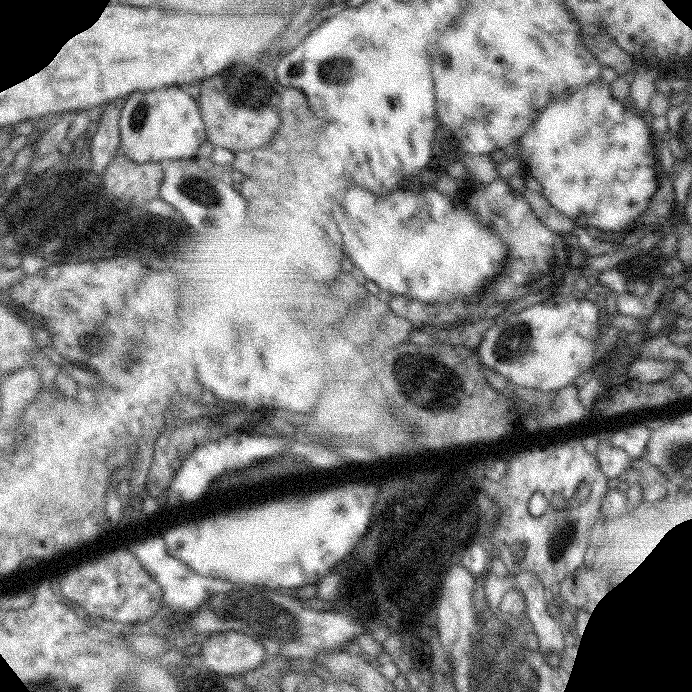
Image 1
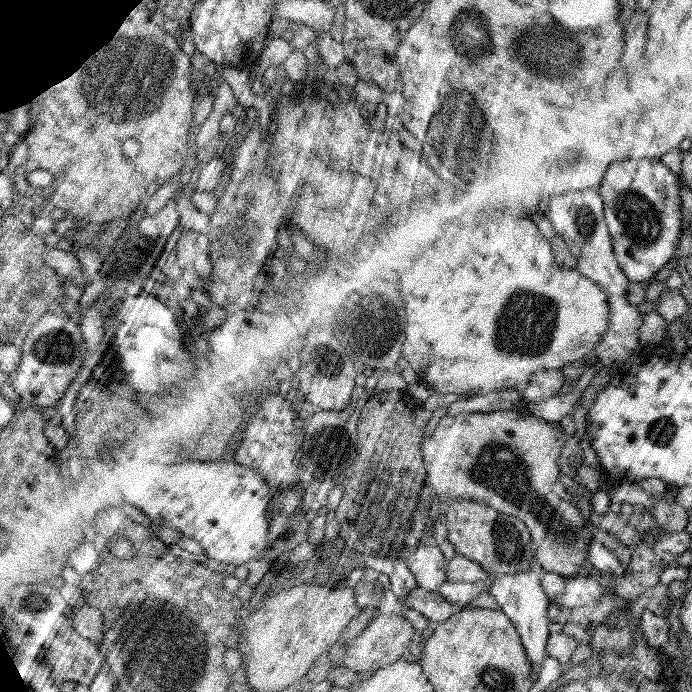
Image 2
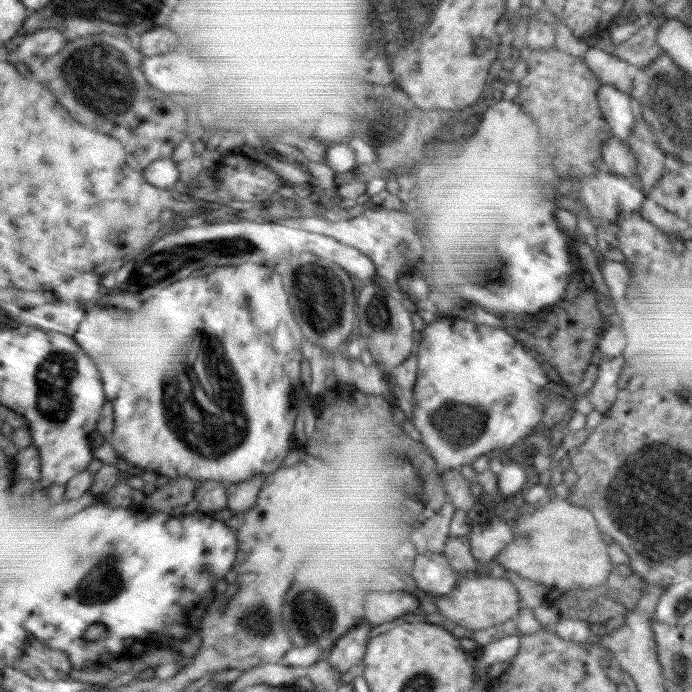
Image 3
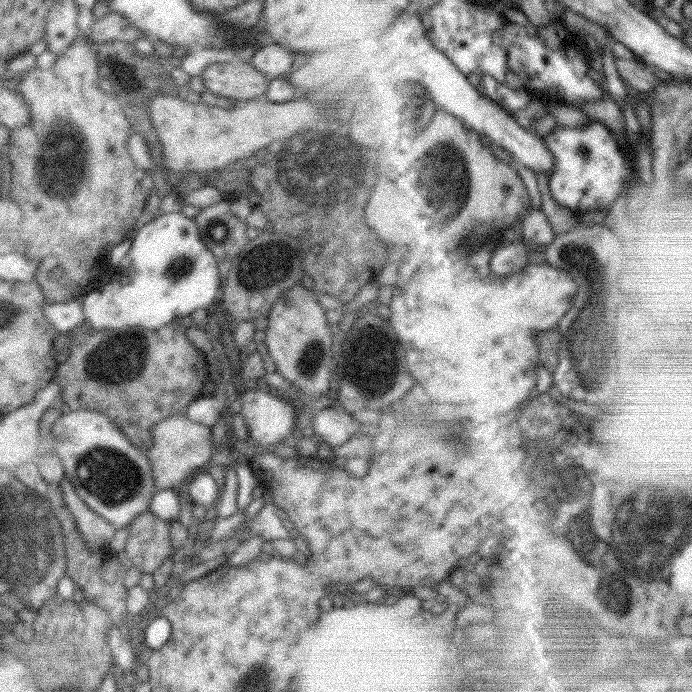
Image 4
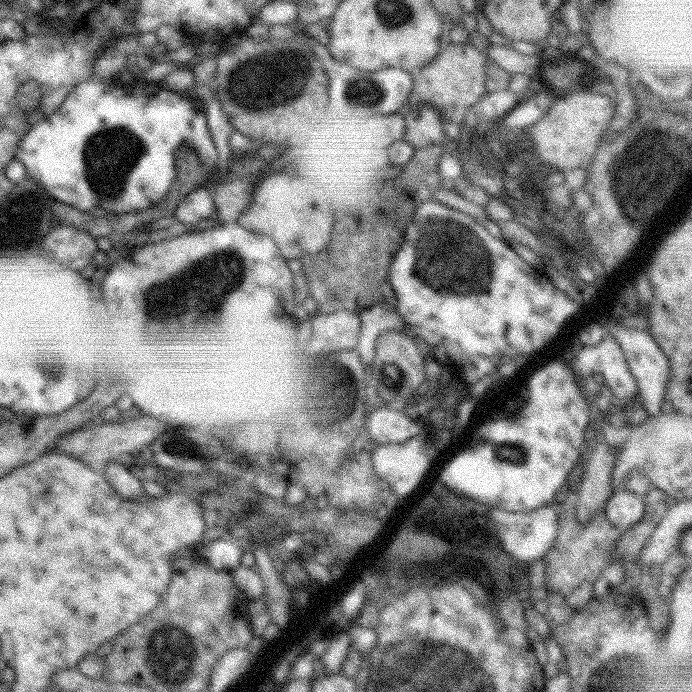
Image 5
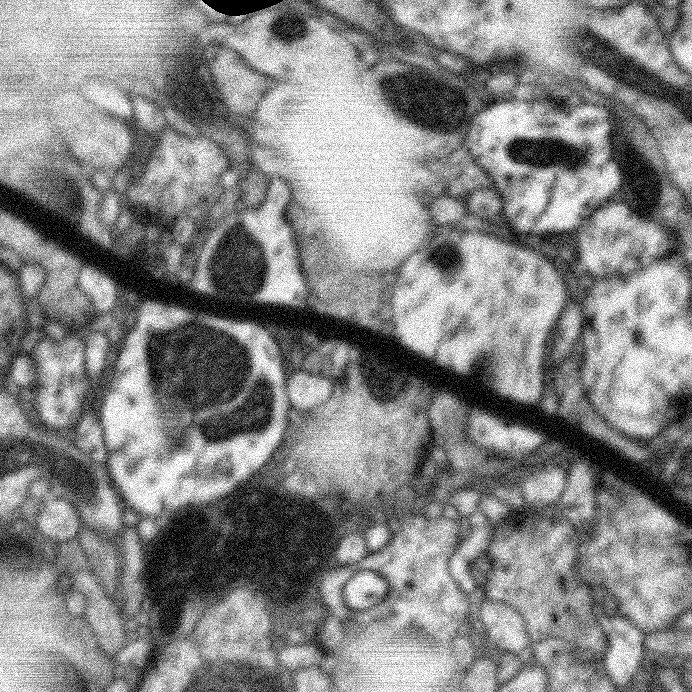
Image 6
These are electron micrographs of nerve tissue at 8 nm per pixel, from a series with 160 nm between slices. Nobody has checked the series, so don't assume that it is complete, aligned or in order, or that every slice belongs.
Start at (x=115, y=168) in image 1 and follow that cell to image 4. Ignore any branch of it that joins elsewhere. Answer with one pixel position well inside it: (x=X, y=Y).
(x=234, y=80)

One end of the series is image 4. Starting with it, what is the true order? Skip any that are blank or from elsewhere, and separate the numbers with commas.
4, 2, 3, 5, 6, 1

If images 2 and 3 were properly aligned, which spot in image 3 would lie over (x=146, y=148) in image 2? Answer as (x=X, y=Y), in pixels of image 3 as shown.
(x=392, y=77)

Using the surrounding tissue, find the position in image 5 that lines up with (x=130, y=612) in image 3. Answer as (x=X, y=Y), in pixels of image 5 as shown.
(x=127, y=123)

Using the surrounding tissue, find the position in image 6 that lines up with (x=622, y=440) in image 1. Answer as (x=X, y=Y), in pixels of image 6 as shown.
(x=504, y=619)

